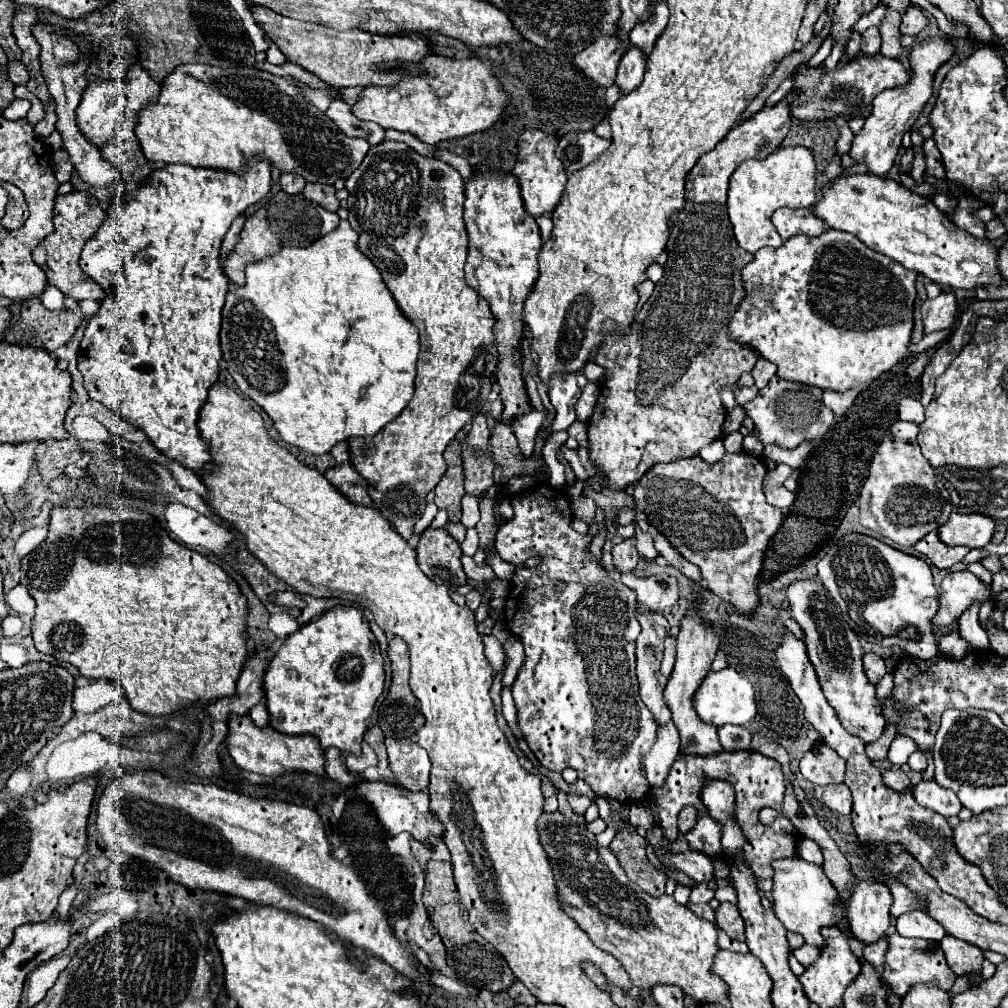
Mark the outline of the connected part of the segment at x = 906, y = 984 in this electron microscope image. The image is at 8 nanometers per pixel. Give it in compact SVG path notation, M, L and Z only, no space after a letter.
M897 932L889 934L889 950L885 954L883 962L883 980L885 984L897 994L903 996L913 984L935 984L943 990L949 990L955 982L955 974L947 966L947 960L943 956L943 950L937 942L931 940L919 940L919 938L903 938Z

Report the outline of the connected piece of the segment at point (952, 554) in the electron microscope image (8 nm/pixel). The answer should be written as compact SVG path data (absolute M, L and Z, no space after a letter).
M933 530L927 536L923 536L917 544L915 550L919 552L921 558L929 560L933 566L941 568L941 570L951 570L955 564L959 564L965 554L969 552L969 548L965 546L955 546L955 548L947 548L941 540L939 534Z

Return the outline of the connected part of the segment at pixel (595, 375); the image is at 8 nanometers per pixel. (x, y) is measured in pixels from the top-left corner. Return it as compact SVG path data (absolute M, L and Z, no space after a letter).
M587 362L585 368L583 368L585 376L591 380L591 382L603 382L603 376L605 376L605 370L593 362Z

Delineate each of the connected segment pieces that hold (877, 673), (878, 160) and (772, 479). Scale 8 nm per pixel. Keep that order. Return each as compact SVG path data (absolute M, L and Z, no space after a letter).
M865 654L865 656L863 656L863 666L865 666L867 678L869 678L873 684L877 684L877 682L885 676L885 672L887 672L883 658L877 656L877 654Z
M927 38L923 42L913 44L911 52L907 56L909 64L911 64L911 80L907 84L903 84L903 86L895 86L895 88L883 90L879 96L875 96L873 112L865 120L863 130L855 136L853 146L851 146L851 156L857 162L867 164L871 174L885 176L891 170L893 160L895 160L895 156L899 152L903 134L911 130L911 126L919 118L923 106L927 104L927 100L933 94L935 72L939 70L941 64L949 62L953 52L955 52L955 46L951 42L947 42L947 40L943 40L943 38Z
M777 464L777 468L773 472L767 472L767 478L763 480L763 486L765 486L763 492L765 492L769 504L779 506L783 510L787 510L793 504L795 494L783 488L783 482L791 472L793 472L793 468L789 468L787 464Z

